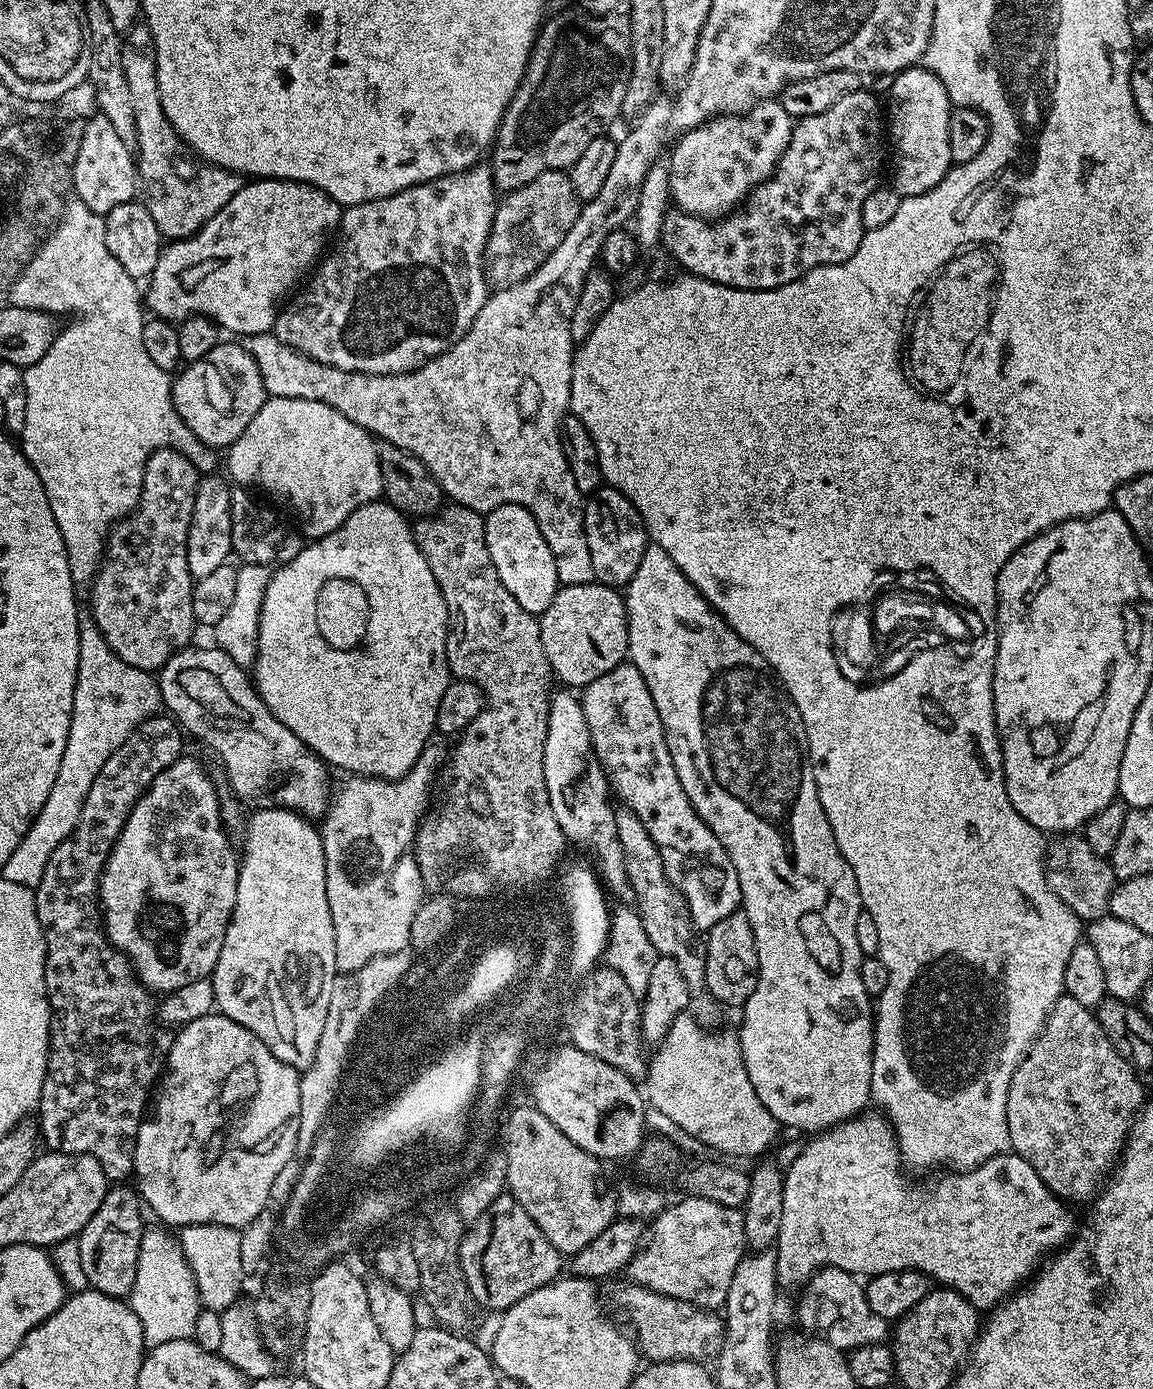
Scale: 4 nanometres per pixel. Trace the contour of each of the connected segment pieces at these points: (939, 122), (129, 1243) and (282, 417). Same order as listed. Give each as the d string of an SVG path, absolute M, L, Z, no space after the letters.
M923 66L904 68L895 73L891 80L892 89L888 92L888 104L886 100L886 112L890 117L886 124L890 133L890 176L892 172L890 186L902 198L926 194L931 188L938 186L942 178L946 178L949 168L953 167L950 158L950 114L954 105L946 94L946 86L942 86L940 79L929 68Z
M116 1184L109 1187L106 1197L98 1206L98 1211L86 1222L86 1226L76 1238L80 1252L80 1263L86 1274L89 1287L96 1292L108 1294L111 1297L120 1299L129 1297L132 1291L135 1276L137 1276L137 1264L142 1249L142 1235L145 1232L145 1225L142 1224L142 1210L144 1206L139 1193L126 1184Z
M277 396L268 398L226 454L227 475L233 481L236 479L235 483L245 490L256 490L261 484L278 503L285 504L290 511L296 512L304 527L303 535L308 535L308 538L330 534L342 526L342 522L346 522L346 518L350 518L358 506L381 499L384 490L382 470L378 462L378 444L372 433L350 422L350 418L322 402Z

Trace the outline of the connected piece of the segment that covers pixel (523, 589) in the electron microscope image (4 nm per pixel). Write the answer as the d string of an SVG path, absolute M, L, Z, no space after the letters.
M499 504L484 516L486 550L490 550L490 562L502 578L502 586L514 594L518 606L524 612L542 614L554 602L556 589L561 587L558 570L554 570L554 554L538 530L538 522L530 510L517 504Z

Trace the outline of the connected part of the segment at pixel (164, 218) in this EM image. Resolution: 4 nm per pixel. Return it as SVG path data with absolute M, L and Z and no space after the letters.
M137 22L130 31L123 33L121 48L122 70L126 73L134 105L134 126L138 130L134 156L142 185L142 200L148 205L150 218L154 218L154 226L158 226L161 237L169 241L185 240L187 236L195 236L202 225L210 222L210 218L214 218L214 214L218 214L218 210L222 210L222 206L244 188L246 180L238 172L207 162L192 165L183 156L186 145L162 110L154 42L147 24Z

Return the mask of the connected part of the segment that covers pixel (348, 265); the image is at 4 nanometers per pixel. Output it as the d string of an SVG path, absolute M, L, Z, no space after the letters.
M481 162L475 164L473 168L468 168L465 172L455 172L453 176L439 176L437 180L415 184L398 194L390 194L386 198L345 207L338 229L340 241L337 242L336 249L334 249L334 244L331 251L323 257L322 263L315 269L311 279L307 281L308 289L300 297L297 295L295 298L289 299L281 307L280 316L276 319L274 335L286 346L290 346L326 366L334 366L338 370L347 372L398 374L399 372L409 372L419 368L426 361L433 360L435 356L442 354L450 346L454 346L454 342L463 338L466 330L470 330L474 318L478 318L478 310L482 310L482 306L488 300L490 285L484 276L484 251L494 222L497 203L498 189L492 183L492 169L487 163Z

